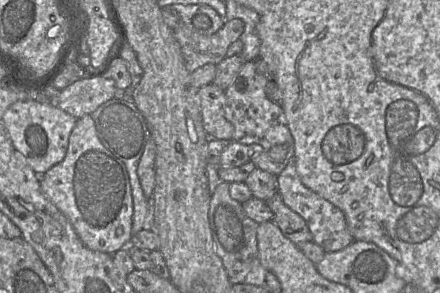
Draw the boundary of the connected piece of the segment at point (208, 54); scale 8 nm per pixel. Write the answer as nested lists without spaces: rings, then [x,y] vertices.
[[[241,19],[227,21],[210,36],[201,35],[187,27],[173,30],[190,73],[206,64],[218,65],[226,58],[229,46],[240,38],[243,31],[244,22]]]

